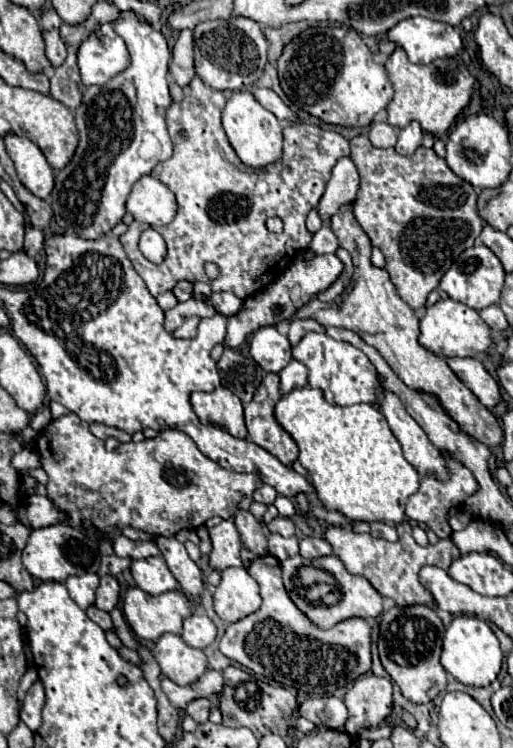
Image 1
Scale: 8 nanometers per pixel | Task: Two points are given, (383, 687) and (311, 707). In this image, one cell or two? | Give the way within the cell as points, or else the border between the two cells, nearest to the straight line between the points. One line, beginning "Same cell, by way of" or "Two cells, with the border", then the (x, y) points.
Two cells, with the border (341, 729), (347, 724), (349, 718), (349, 712), (346, 708), (346, 705), (344, 704), (342, 695)

